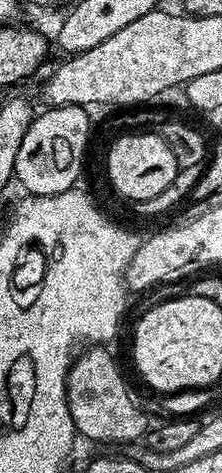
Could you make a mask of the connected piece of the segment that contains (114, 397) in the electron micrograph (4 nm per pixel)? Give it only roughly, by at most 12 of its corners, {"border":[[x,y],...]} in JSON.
{"border":[[91,347],[70,362],[67,406],[92,443],[135,441],[147,421],[119,365]]}

